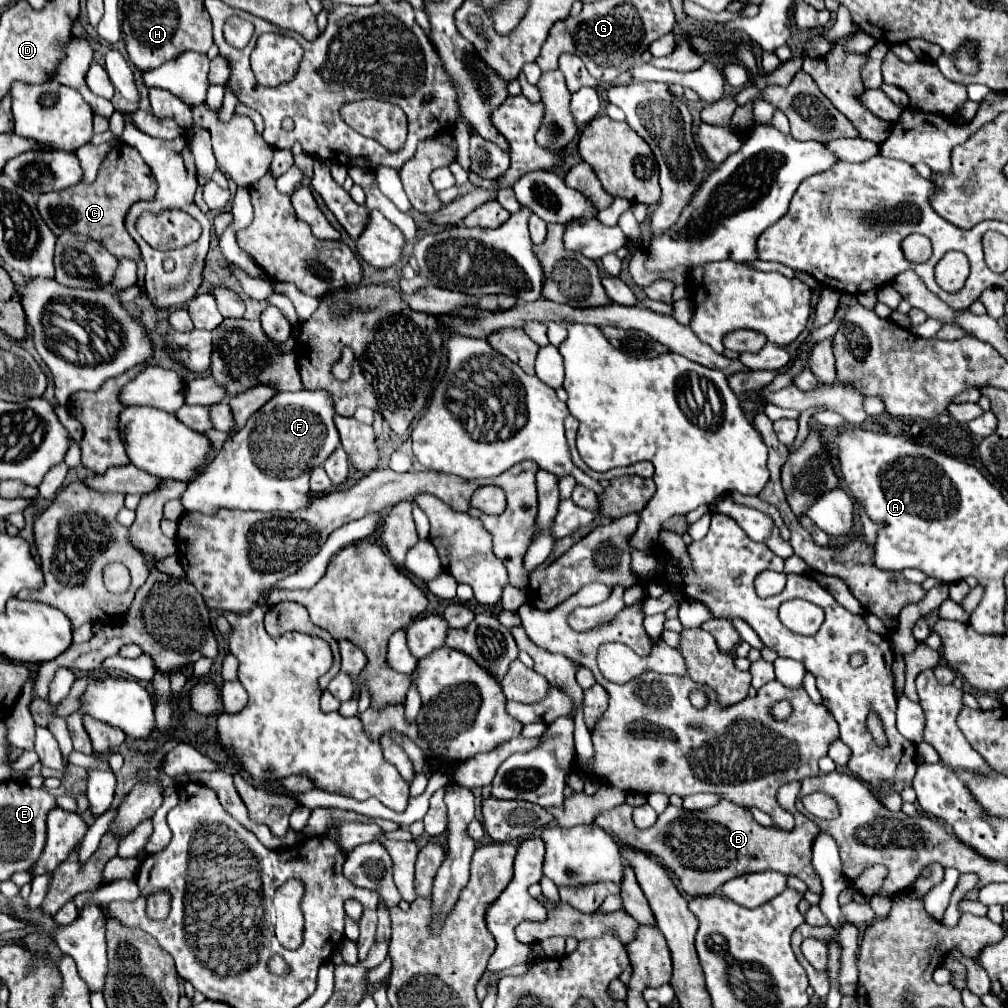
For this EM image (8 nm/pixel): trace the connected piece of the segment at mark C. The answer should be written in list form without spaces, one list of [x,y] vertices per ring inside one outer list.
[[[112,149],[106,155],[96,181],[90,185],[80,183],[80,187],[84,187],[84,191],[80,191],[80,197],[76,193],[76,187],[64,189],[62,195],[60,191],[54,191],[38,197],[38,211],[52,233],[62,235],[68,229],[72,233],[92,235],[92,239],[104,243],[104,247],[118,259],[140,261],[140,247],[124,227],[124,217],[128,209],[138,201],[152,201],[156,195],[156,179],[152,179],[152,171],[140,159],[140,153],[136,149]]]

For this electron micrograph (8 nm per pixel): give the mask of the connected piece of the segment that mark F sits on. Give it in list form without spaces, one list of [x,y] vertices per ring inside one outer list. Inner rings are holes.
[[[302,389],[298,393],[276,393],[256,413],[250,415],[244,429],[232,435],[218,455],[202,469],[202,473],[188,485],[180,503],[186,513],[198,511],[216,515],[220,509],[252,509],[252,511],[294,511],[308,505],[308,479],[314,467],[320,467],[326,457],[336,451],[340,443],[338,429],[334,425],[334,401],[328,391]]]

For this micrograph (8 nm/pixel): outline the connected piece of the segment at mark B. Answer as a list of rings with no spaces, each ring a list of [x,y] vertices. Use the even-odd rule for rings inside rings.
[[[728,801],[702,811],[686,811],[668,805],[650,829],[634,827],[632,807],[628,805],[618,805],[612,811],[598,815],[594,823],[616,837],[620,845],[658,857],[670,871],[674,871],[684,893],[690,897],[714,895],[716,889],[734,877],[768,869],[794,875],[808,885],[808,891],[820,893],[820,879],[814,875],[810,865],[816,825],[802,813],[796,813],[796,825],[792,831],[762,827],[754,821],[750,811],[744,811]]]

